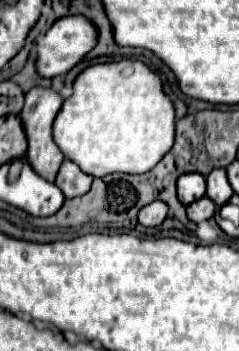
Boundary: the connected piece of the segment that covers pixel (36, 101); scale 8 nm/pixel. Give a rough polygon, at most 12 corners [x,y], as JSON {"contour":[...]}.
{"contour":[[33,87],[21,111],[27,159],[55,181],[65,155],[53,139],[63,97]]}

